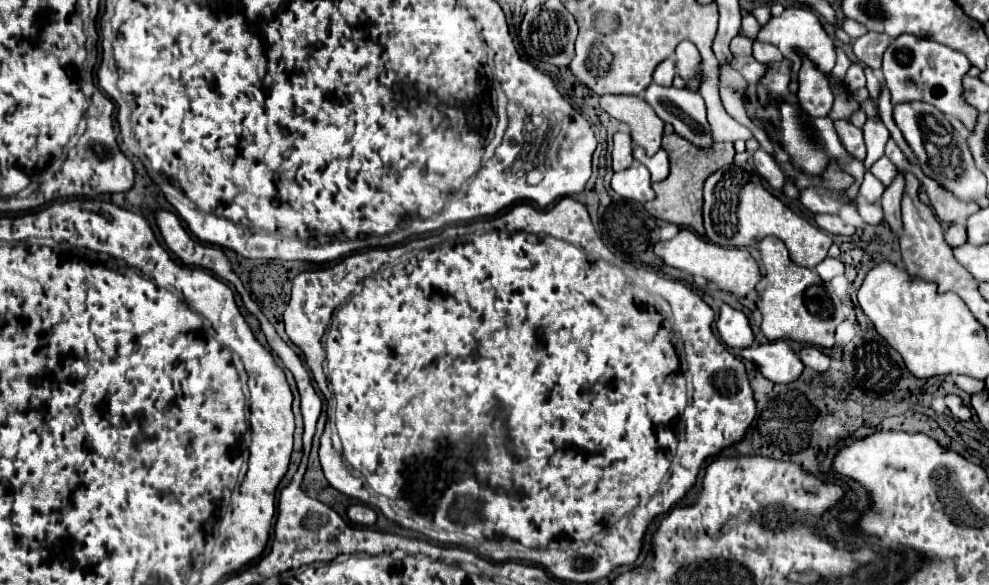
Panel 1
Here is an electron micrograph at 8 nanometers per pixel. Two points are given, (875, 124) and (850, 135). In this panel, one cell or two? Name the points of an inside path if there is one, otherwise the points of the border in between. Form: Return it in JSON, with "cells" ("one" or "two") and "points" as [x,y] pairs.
{"cells":"two","points":[[862,128],[864,144],[866,147],[866,157],[862,161]]}

